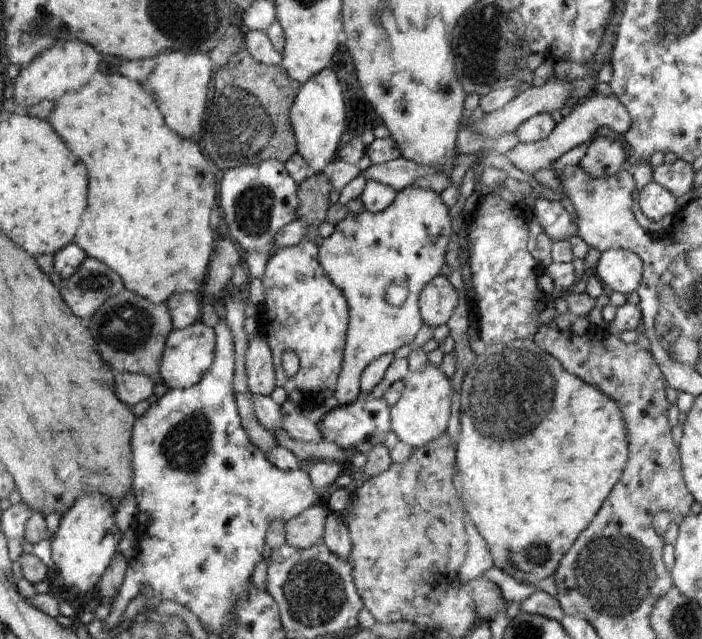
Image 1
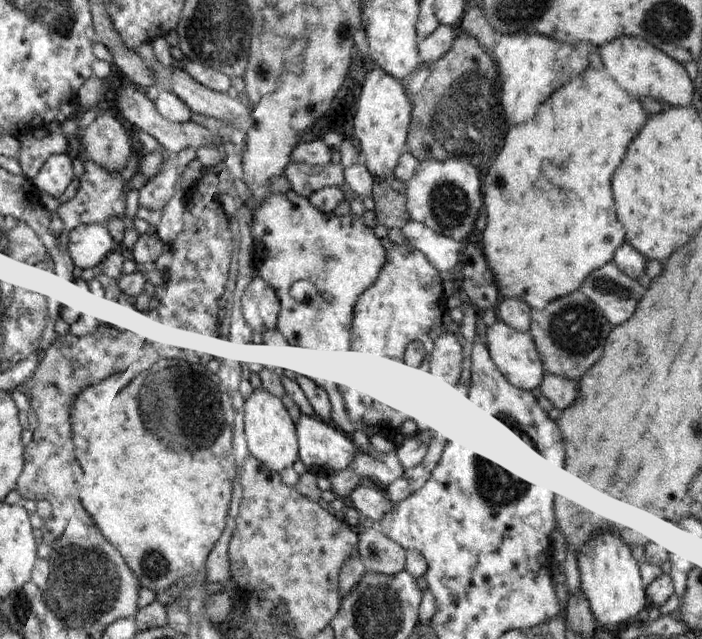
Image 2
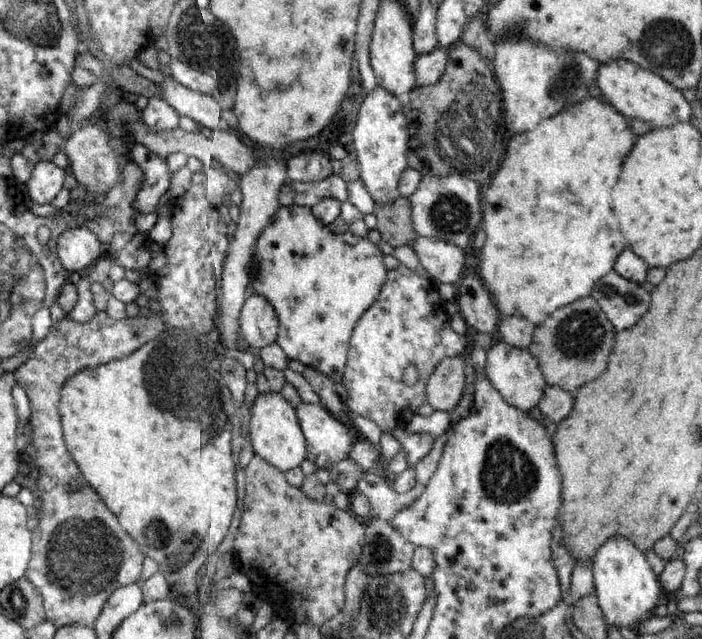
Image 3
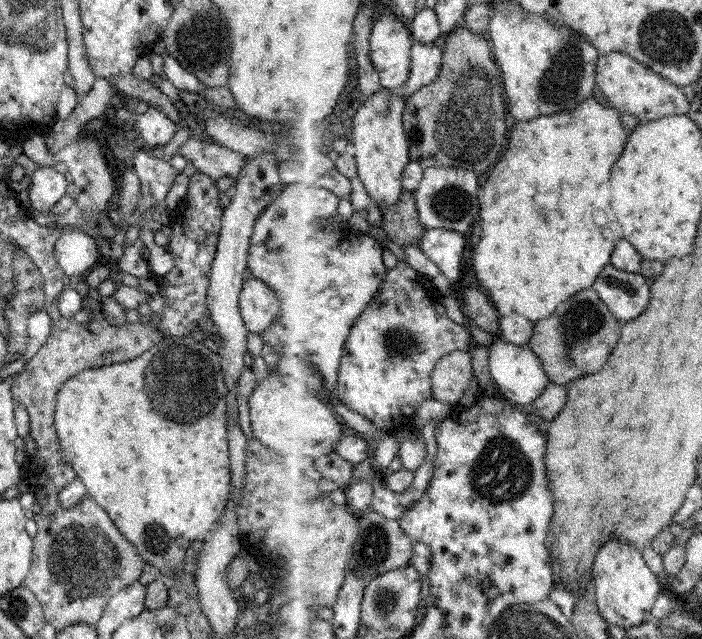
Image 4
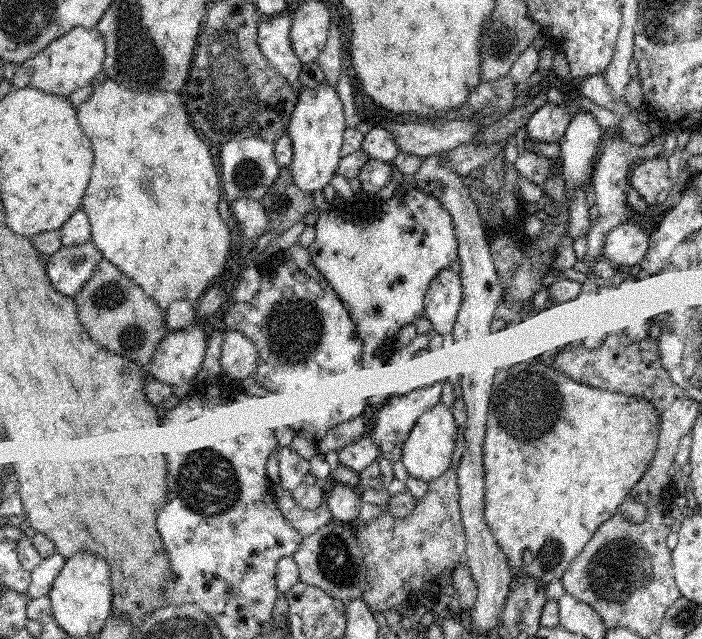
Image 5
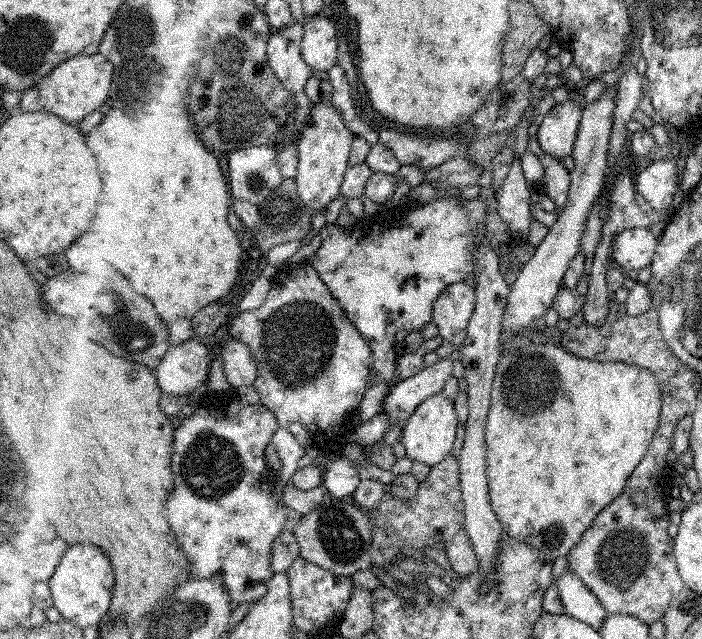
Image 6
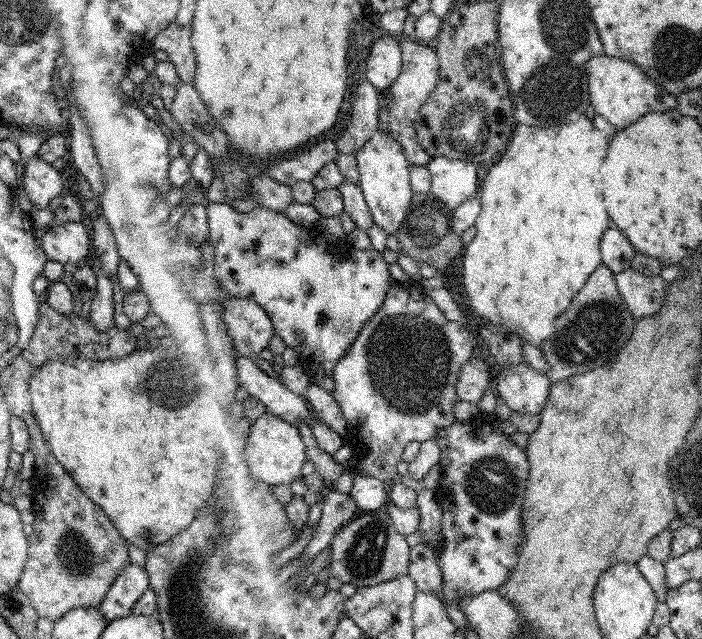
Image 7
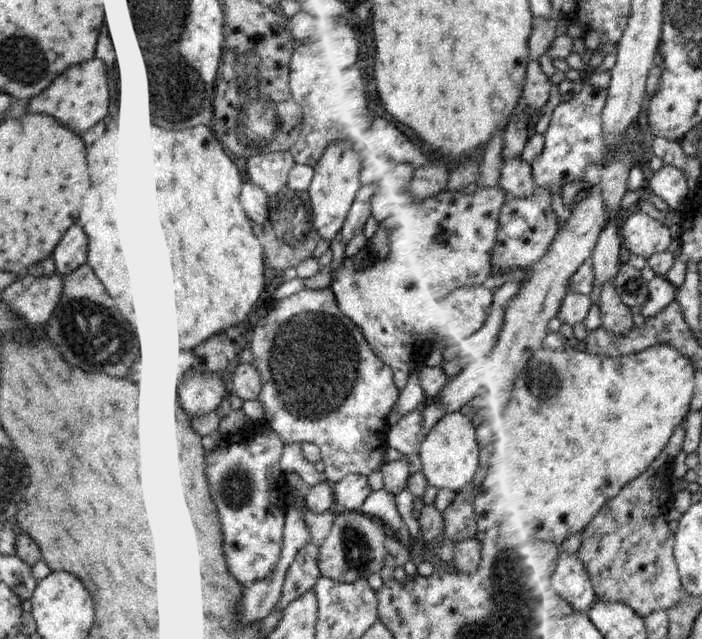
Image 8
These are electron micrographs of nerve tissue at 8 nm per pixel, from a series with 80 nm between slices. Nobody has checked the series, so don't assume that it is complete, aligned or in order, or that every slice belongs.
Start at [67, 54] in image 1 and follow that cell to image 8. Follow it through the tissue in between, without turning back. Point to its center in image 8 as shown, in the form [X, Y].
[80, 97]

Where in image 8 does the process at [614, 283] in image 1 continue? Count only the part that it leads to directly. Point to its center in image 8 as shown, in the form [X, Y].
[644, 236]

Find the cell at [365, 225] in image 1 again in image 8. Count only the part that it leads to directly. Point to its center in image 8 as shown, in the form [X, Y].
[426, 249]

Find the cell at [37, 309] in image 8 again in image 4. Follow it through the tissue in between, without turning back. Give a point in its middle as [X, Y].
[622, 293]

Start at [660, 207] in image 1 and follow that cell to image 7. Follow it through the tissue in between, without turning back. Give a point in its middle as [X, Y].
[42, 183]

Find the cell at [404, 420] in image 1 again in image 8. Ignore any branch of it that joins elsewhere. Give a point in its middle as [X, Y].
[449, 454]

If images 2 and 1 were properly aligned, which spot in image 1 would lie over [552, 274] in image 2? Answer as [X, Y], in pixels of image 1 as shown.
[148, 271]

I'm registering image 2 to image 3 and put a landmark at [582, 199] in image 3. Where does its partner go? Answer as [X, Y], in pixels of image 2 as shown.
[581, 185]

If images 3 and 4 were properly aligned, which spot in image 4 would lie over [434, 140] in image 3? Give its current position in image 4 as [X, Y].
[433, 133]

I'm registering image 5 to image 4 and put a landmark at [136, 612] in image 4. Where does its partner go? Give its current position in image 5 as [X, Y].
[567, 627]

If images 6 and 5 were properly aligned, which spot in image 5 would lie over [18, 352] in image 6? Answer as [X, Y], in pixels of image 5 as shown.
[18, 332]

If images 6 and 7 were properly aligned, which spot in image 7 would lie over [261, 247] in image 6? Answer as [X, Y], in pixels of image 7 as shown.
[446, 262]

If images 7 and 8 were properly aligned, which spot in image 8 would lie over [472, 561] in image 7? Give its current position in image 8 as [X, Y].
[255, 558]

